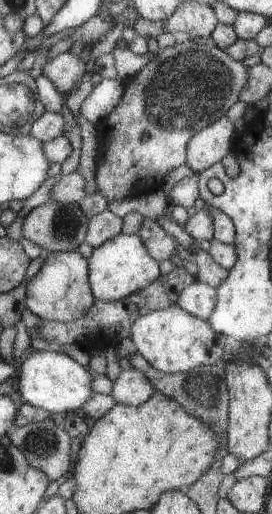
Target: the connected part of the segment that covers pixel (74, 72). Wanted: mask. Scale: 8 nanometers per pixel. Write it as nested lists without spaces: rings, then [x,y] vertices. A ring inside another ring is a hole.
[[[70,51],[59,53],[46,61],[41,74],[49,79],[57,92],[67,96],[79,86],[79,79],[85,73],[85,64],[82,56],[76,53]]]

